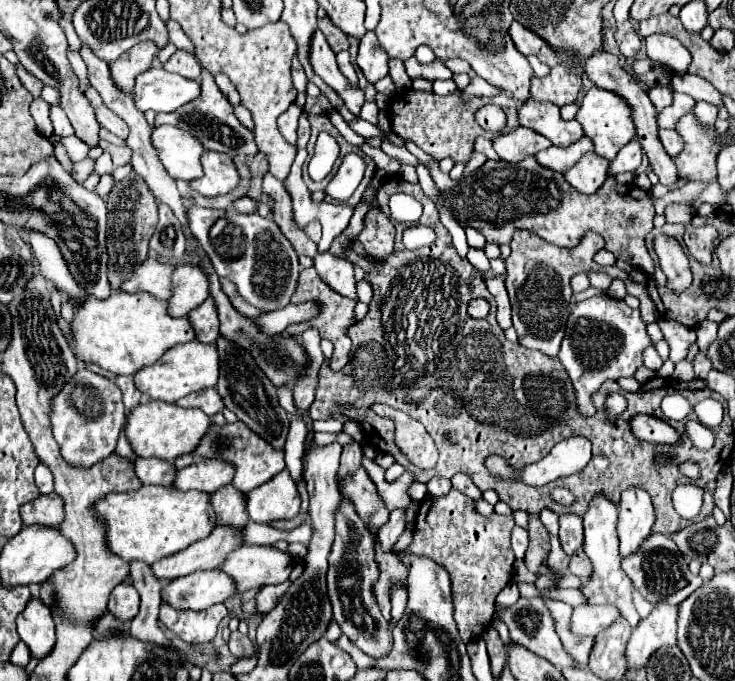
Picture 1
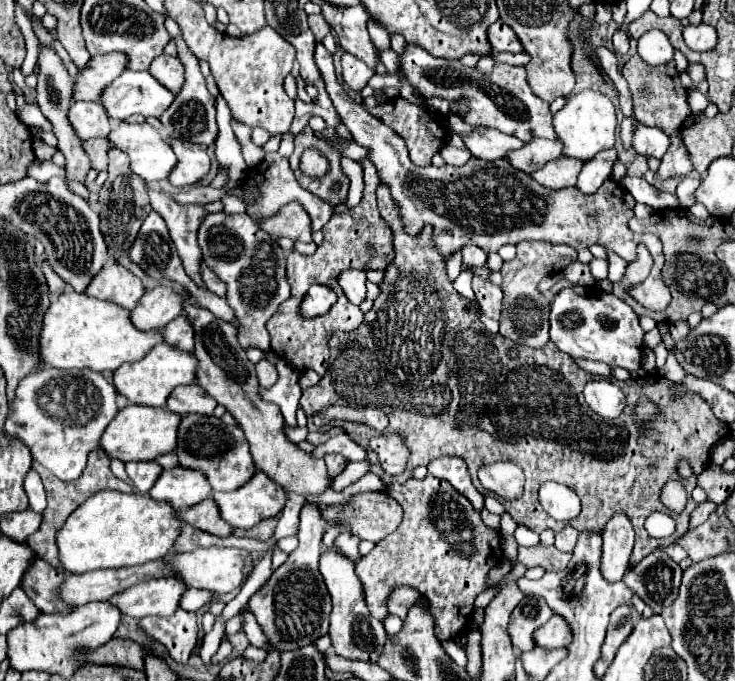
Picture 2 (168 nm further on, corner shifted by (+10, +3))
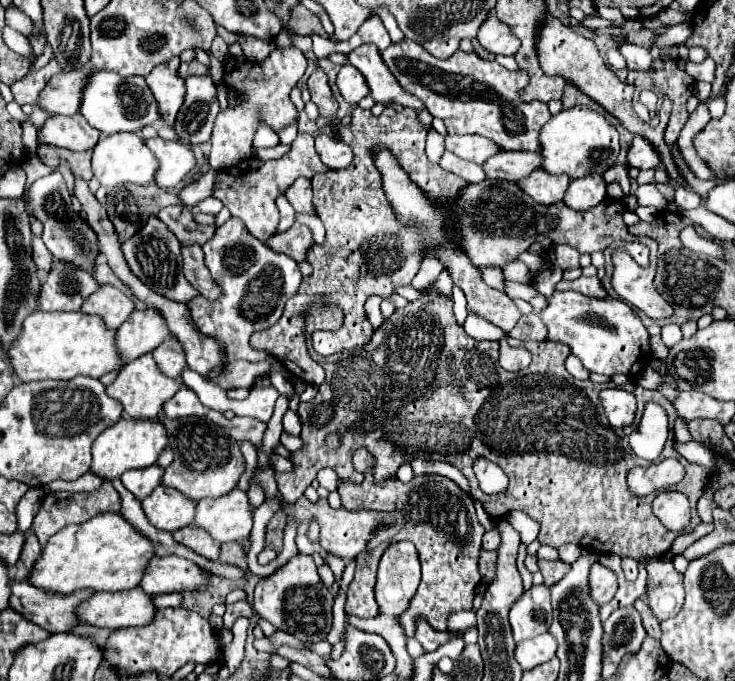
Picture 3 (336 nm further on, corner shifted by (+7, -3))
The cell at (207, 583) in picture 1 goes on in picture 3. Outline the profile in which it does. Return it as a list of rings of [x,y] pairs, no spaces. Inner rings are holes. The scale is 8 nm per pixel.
[[[137,586],[125,592],[95,592],[89,600],[81,602],[75,618],[77,624],[117,630],[151,622],[155,610],[151,596]]]

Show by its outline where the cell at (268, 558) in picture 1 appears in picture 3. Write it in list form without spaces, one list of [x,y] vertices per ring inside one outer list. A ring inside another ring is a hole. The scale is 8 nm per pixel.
[[[153,556],[147,566],[139,586],[147,594],[167,594],[181,590],[195,590],[205,586],[205,574],[189,560],[179,556]]]

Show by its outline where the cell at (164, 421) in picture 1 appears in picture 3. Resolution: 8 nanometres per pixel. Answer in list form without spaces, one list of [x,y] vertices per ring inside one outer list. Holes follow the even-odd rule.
[[[121,418],[117,424],[109,426],[105,432],[101,432],[101,436],[93,442],[91,472],[105,480],[119,478],[127,470],[145,468],[149,464],[155,464],[159,454],[165,450],[165,446],[167,446],[167,434],[165,434],[165,428],[161,422]]]

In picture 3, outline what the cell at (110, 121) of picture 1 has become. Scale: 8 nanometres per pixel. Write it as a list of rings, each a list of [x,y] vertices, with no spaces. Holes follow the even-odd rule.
[[[81,114],[75,116],[49,116],[39,128],[39,144],[67,148],[73,152],[91,150],[99,140],[99,130],[93,130]]]

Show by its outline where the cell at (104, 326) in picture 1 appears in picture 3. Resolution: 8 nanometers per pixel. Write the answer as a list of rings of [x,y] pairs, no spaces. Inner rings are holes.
[[[33,312],[25,318],[21,334],[7,348],[9,364],[21,382],[33,380],[71,380],[79,374],[101,378],[121,368],[115,350],[115,332],[107,330],[101,318],[81,312]]]

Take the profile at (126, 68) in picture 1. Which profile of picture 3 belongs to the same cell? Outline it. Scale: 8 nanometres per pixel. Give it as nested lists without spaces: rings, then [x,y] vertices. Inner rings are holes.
[[[63,70],[55,74],[41,90],[37,106],[41,106],[49,114],[61,114],[61,116],[77,114],[87,74],[89,74],[87,70],[69,70],[69,72]]]

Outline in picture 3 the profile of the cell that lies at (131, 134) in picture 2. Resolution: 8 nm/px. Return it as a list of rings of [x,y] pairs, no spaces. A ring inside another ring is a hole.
[[[121,132],[113,136],[99,138],[99,142],[93,148],[93,176],[99,180],[103,188],[115,188],[119,184],[135,182],[135,184],[149,184],[155,178],[157,172],[157,158],[151,154],[151,150],[145,146],[143,138],[131,132]]]

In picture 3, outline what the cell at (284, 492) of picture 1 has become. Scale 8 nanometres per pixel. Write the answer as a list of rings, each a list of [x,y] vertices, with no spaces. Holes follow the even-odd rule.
[[[235,488],[221,498],[195,502],[195,520],[191,526],[203,528],[217,544],[243,542],[253,526],[247,494]]]

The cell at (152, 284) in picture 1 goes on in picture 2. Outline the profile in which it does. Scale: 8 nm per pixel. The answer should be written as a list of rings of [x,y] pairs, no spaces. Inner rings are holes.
[[[108,264],[94,276],[90,286],[86,288],[86,294],[134,310],[144,294],[144,284],[128,268],[120,264]]]

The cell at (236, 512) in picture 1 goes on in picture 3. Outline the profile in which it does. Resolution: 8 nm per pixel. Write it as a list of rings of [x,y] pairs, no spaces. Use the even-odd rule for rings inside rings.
[[[185,526],[181,530],[177,530],[173,534],[173,540],[177,544],[183,544],[187,546],[189,550],[201,554],[203,558],[209,558],[209,560],[217,560],[219,556],[219,546],[213,542],[213,538],[209,538],[209,534],[201,528],[193,528],[193,526]]]

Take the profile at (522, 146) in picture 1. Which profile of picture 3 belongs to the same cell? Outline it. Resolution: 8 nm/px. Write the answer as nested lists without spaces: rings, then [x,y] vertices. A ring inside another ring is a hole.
[[[445,136],[445,150],[457,154],[463,160],[483,164],[489,156],[497,154],[499,148],[481,136]]]

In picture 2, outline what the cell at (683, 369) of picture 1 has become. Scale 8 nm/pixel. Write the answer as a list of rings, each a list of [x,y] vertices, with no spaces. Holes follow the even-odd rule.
[[[680,320],[678,324],[672,324],[670,326],[670,336],[674,340],[674,348],[670,350],[670,354],[676,354],[676,342],[684,340],[688,336],[688,332],[690,332],[690,328],[688,328],[688,322],[686,320]]]

